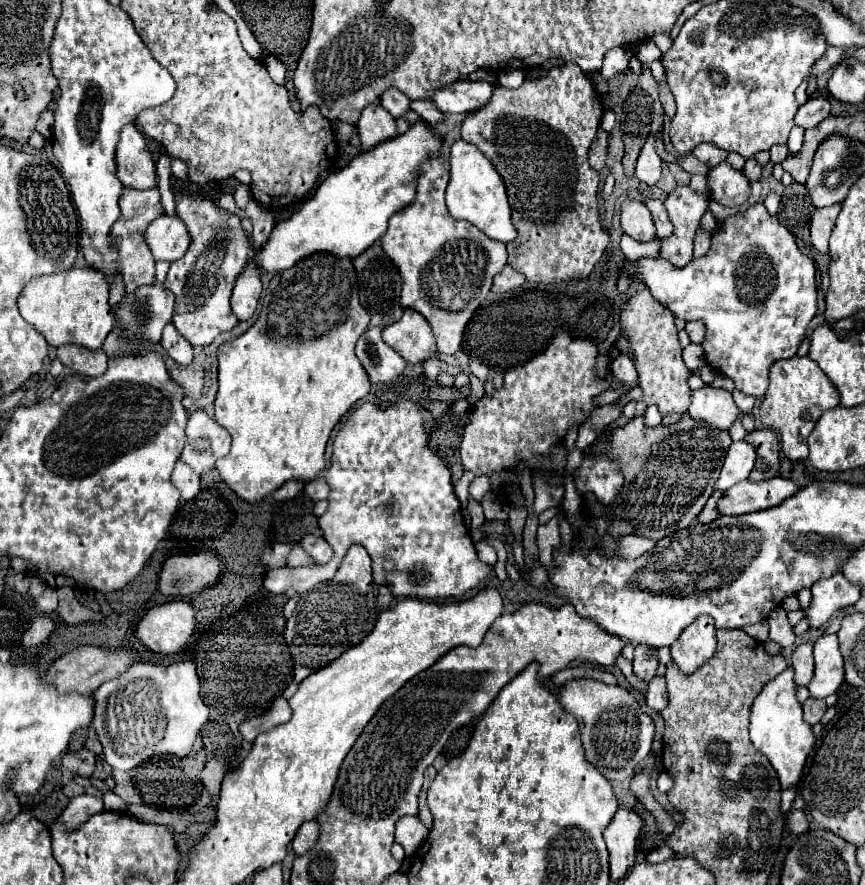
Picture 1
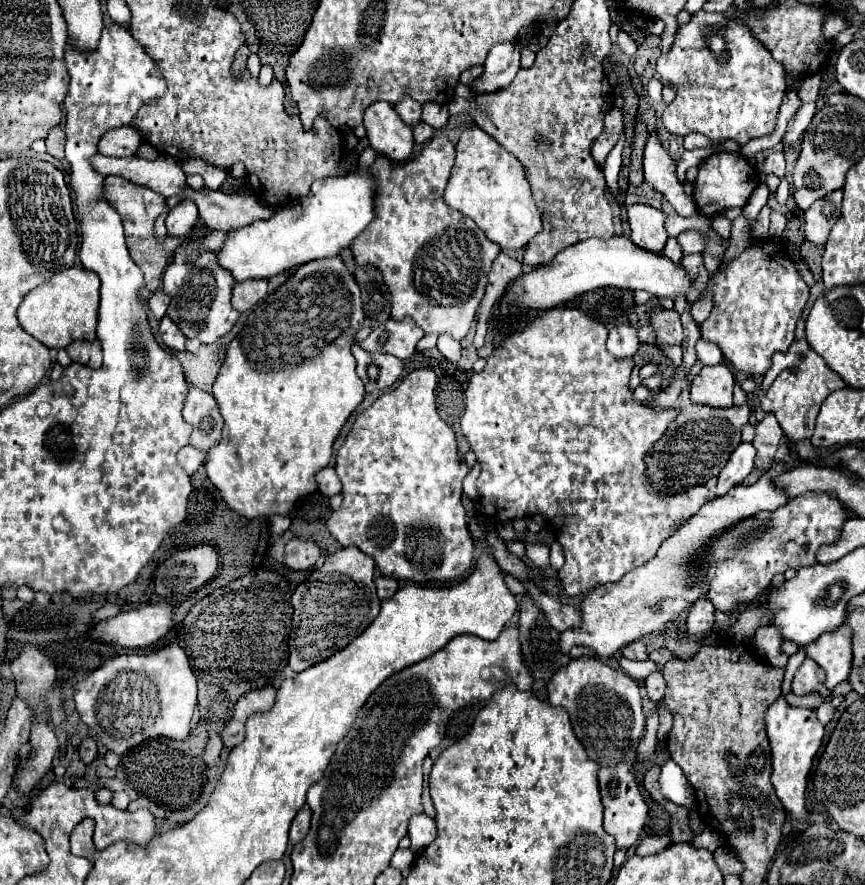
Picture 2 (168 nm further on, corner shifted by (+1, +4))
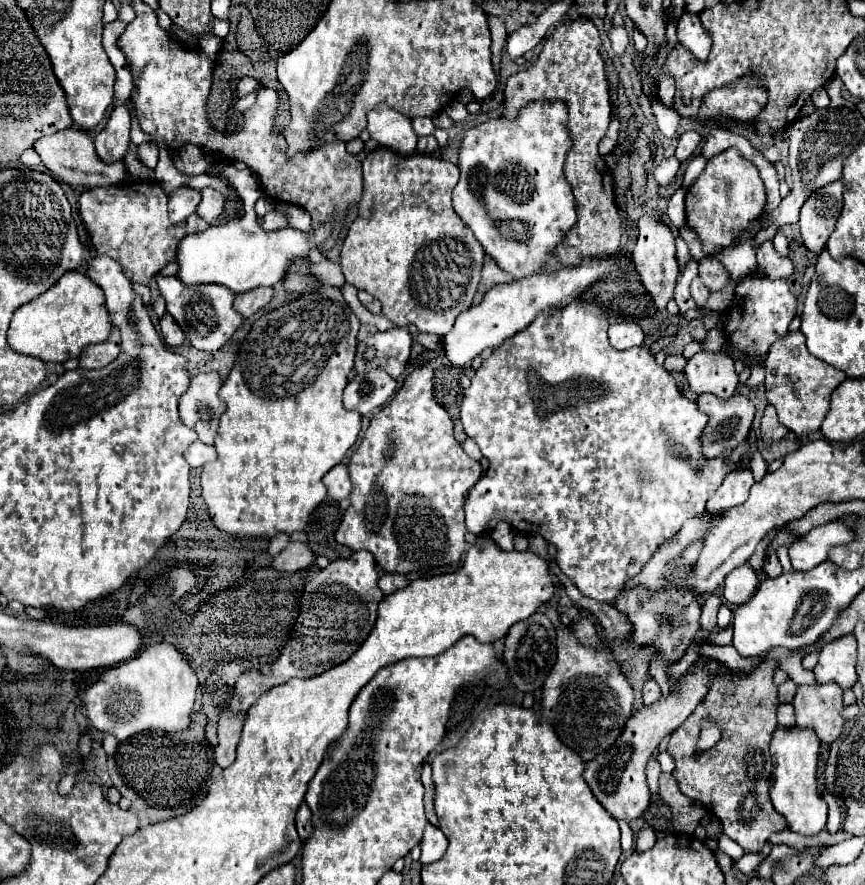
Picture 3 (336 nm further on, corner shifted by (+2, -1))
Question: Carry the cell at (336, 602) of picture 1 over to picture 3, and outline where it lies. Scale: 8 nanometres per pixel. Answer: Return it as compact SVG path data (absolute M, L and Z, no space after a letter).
M358 551L350 559L332 561L326 569L318 571L306 583L306 587L312 587L312 591L310 595L308 591L306 595L302 595L300 615L296 617L294 633L290 633L290 641L282 649L280 657L272 663L270 673L264 675L256 669L244 671L236 681L230 703L224 707L226 711L246 715L246 711L266 689L282 685L292 677L310 679L322 675L324 671L350 659L372 633L378 617L378 603L384 599L384 593L378 587L378 569L372 553Z

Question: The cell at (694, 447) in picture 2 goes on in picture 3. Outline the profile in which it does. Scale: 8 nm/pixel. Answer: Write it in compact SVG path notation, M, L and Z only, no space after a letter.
M704 393L696 403L698 409L710 417L702 437L704 455L708 459L722 455L726 449L738 447L748 437L754 419L754 403L748 397L736 393L730 399L718 399Z

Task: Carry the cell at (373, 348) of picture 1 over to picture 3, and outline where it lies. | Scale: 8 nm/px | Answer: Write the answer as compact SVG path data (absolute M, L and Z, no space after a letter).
M374 369L370 373L360 373L344 389L344 407L350 411L358 411L364 417L364 415L376 411L378 407L382 407L394 395L394 389L396 389L396 381L382 369Z

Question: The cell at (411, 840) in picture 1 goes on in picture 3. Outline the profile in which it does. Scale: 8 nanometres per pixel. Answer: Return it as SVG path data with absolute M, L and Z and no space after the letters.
M426 825L424 829L424 837L422 837L422 843L420 843L420 849L422 849L422 855L420 855L420 863L422 865L430 865L434 861L438 861L444 853L446 853L446 835L434 827L434 825Z

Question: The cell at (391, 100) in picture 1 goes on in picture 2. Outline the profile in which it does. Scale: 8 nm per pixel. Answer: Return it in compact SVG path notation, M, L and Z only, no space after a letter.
M403 96L403 100L399 100L399 104L395 104L395 110L407 126L415 126L421 120L419 104L415 104L415 100L411 100L409 96Z

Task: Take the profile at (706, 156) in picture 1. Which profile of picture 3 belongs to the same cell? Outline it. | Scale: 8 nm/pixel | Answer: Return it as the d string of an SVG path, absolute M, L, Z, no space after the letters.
M696 131L682 133L680 139L678 139L678 147L676 147L676 159L678 161L686 161L688 157L694 155L698 145L700 145L700 135Z

